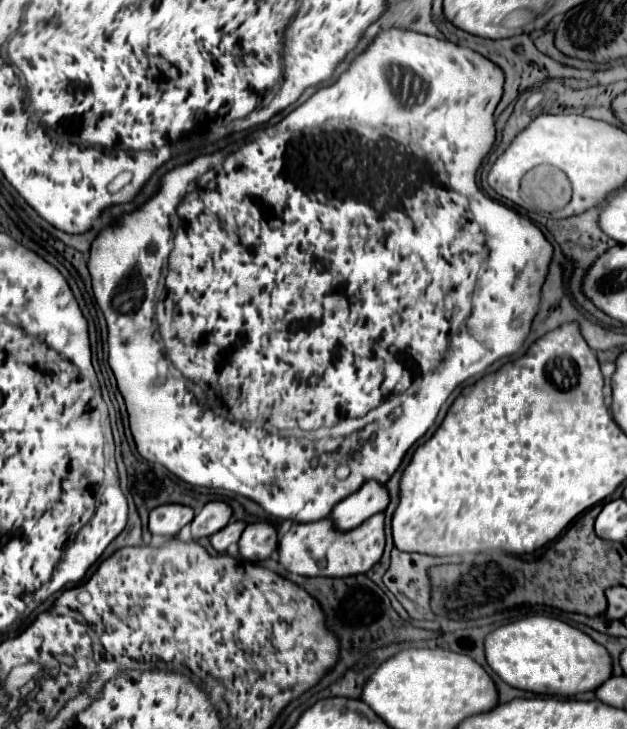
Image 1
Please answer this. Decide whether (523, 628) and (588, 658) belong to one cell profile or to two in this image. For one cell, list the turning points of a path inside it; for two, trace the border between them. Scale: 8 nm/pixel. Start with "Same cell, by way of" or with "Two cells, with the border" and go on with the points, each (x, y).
Same cell, by way of (542, 629), (582, 668), (589, 659)

